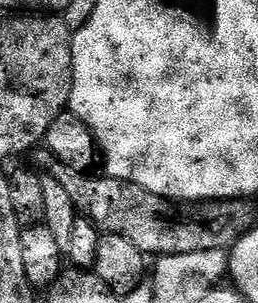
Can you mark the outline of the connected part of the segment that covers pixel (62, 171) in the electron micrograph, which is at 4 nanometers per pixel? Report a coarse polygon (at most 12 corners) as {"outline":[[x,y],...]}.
{"outline":[[45,148],[49,172],[99,231],[144,256],[216,249],[213,202],[180,204],[82,174]]}

